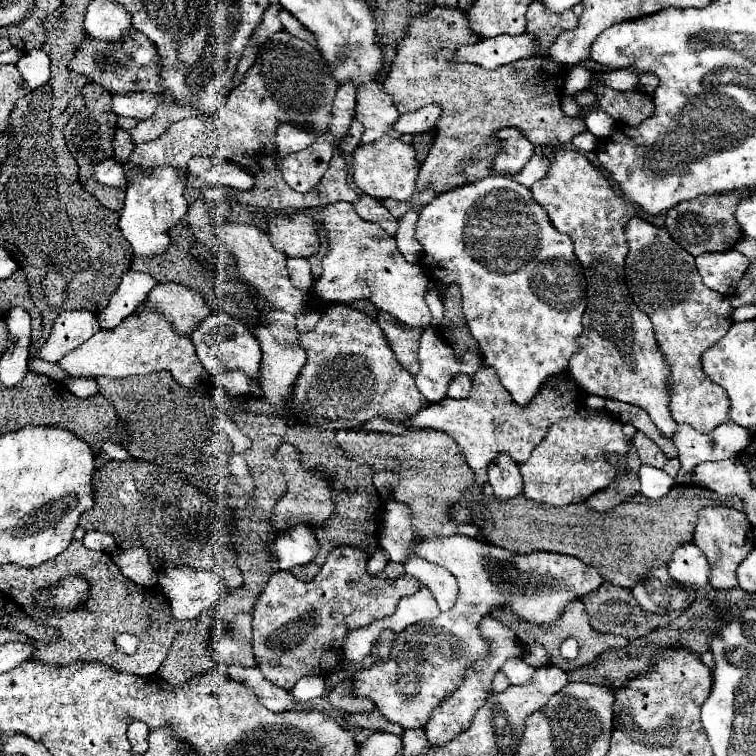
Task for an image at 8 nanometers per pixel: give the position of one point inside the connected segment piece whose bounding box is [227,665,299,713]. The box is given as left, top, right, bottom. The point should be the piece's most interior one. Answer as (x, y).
(276, 699)

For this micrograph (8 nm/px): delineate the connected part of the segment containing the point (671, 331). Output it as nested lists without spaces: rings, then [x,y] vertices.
[[[633,217],[625,225],[625,237],[629,245],[625,259],[629,293],[635,305],[651,319],[657,343],[671,365],[671,417],[677,423],[691,425],[699,433],[711,433],[715,427],[731,421],[729,399],[719,385],[713,385],[707,379],[701,367],[701,355],[729,331],[733,323],[733,305],[729,297],[715,293],[701,283],[695,269],[695,257],[683,251],[667,229]]]

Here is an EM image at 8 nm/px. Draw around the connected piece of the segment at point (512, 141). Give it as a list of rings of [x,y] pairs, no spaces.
[[[503,129],[497,135],[499,145],[505,149],[495,157],[497,173],[505,177],[515,177],[525,163],[533,155],[533,143],[529,143],[523,135],[519,135],[517,129]]]

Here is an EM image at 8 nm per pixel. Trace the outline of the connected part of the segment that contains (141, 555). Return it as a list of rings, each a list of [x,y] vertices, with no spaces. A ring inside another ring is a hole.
[[[135,545],[131,549],[117,547],[111,558],[121,573],[133,582],[149,588],[157,584],[158,574],[151,567],[147,549],[143,545]]]

